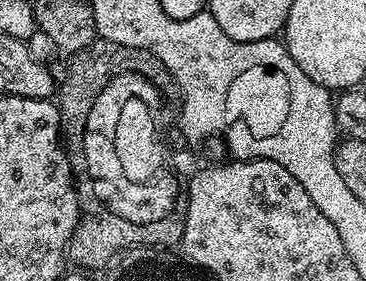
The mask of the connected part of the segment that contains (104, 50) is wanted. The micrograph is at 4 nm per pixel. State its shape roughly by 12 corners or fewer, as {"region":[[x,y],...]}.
{"region":[[98,38],[68,60],[62,124],[83,117],[113,71],[169,83],[152,53]]}

